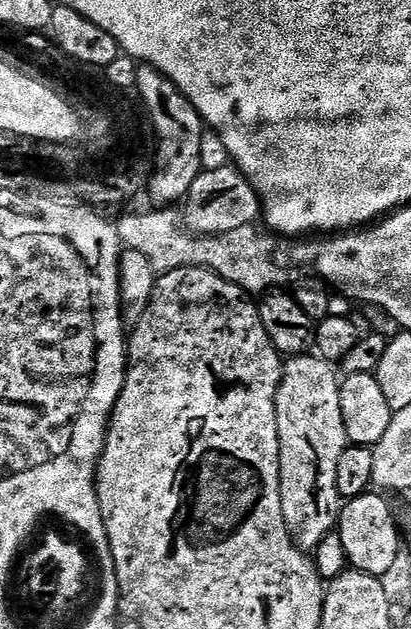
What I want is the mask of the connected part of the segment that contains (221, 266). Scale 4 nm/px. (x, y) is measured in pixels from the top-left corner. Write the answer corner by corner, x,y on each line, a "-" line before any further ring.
153,209
157,210
133,210
116,219
115,225
121,233
122,243
128,249
143,252
158,275
175,272
177,268
198,266
215,272
250,296
264,296
285,286
285,270
277,263
278,239
268,229
254,224
235,228
235,232
198,237
187,229
184,217
178,211
177,214
173,211
176,209

